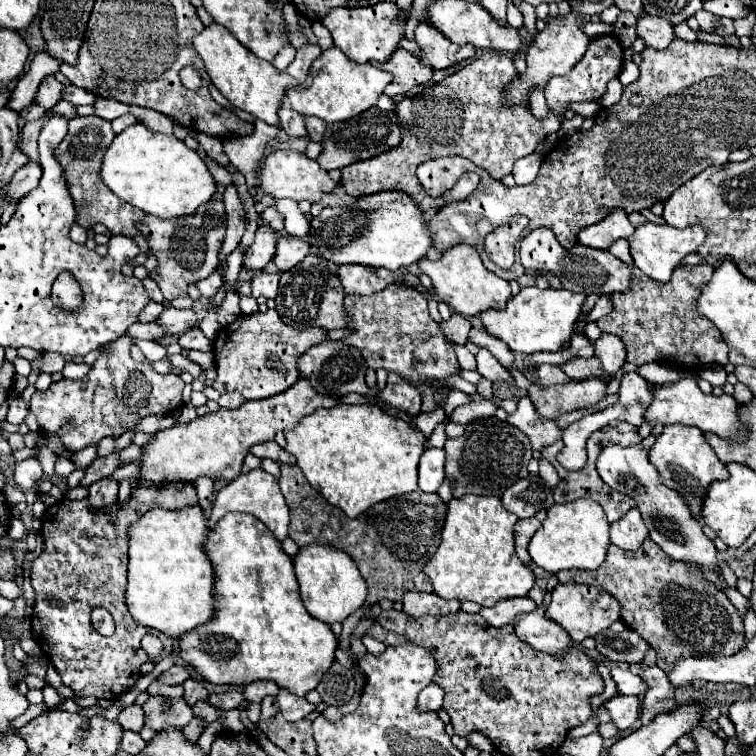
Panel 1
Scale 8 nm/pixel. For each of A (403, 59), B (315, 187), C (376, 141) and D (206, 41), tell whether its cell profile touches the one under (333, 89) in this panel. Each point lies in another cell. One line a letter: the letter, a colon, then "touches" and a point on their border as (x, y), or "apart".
A: touches (386, 72)
B: apart
C: touches (352, 116)
D: touches (285, 93)

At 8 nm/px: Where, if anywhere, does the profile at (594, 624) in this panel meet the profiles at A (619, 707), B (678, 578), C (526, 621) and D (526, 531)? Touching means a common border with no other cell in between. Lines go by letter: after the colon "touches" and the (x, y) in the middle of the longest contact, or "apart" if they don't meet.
A: apart
B: touches (608, 594)
C: touches (557, 622)
D: apart

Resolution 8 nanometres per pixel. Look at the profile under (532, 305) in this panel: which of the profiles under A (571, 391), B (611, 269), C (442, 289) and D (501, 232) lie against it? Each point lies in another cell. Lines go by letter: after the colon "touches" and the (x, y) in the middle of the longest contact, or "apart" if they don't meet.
A: apart
B: touches (574, 292)
C: touches (495, 308)
D: apart

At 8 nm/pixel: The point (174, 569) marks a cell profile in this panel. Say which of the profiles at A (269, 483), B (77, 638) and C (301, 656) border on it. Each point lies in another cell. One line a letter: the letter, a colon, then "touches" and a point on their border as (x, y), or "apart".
A: touches (206, 523)
B: touches (127, 573)
C: touches (213, 586)

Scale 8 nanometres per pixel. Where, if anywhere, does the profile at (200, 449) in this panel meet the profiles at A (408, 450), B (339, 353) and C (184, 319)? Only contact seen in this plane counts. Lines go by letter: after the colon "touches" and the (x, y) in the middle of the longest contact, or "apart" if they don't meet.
A: touches (309, 414)
B: touches (317, 390)
C: apart

